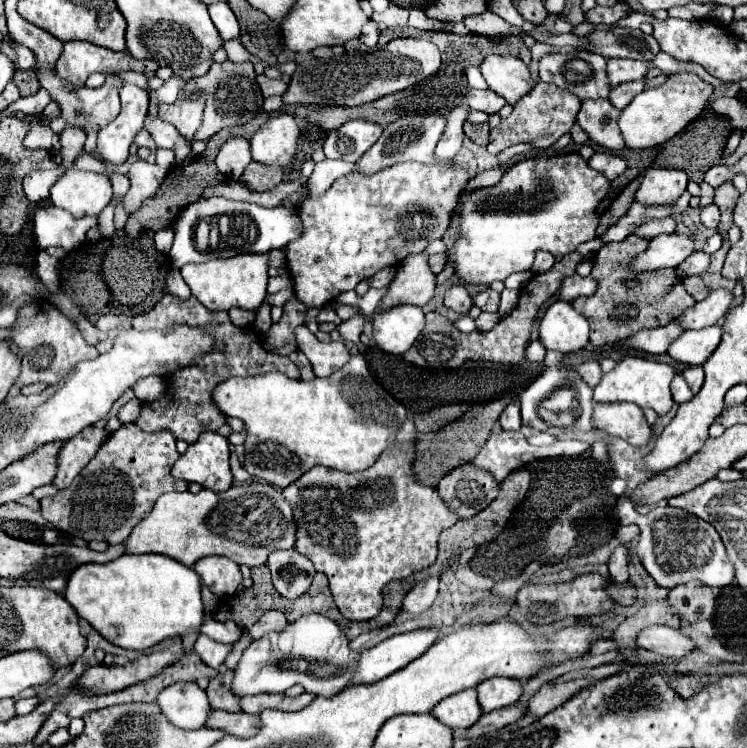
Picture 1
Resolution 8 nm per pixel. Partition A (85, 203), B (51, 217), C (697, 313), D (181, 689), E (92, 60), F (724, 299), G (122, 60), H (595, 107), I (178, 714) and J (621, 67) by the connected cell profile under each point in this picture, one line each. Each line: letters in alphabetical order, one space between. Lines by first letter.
A
B
C F
D I
E G
H
J

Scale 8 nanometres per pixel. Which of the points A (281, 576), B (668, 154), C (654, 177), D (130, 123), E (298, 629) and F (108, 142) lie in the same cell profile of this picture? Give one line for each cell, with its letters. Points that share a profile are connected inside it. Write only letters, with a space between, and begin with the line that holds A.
A
B
C
D F
E

